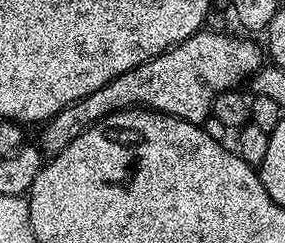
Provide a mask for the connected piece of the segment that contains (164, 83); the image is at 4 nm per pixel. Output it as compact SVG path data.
M201 30L195 32L194 35L186 38L178 46L163 52L161 56L156 56L152 60L142 62L137 68L131 68L122 74L118 74L118 78L114 78L106 86L94 90L94 94L90 94L81 100L76 100L58 114L54 114L52 119L43 125L44 133L41 134L40 140L38 139L38 147L41 153L47 154L49 157L57 156L59 152L66 150L66 146L70 146L70 142L74 142L74 138L82 135L91 124L97 124L103 116L108 116L111 112L122 112L126 108L137 106L154 112L165 112L168 116L185 120L191 124L203 125L204 121L210 116L212 99L219 92L225 92L231 88L243 85L243 80L245 83L245 81L252 77L266 60L261 45L259 43L256 45L252 41L255 39L244 38L248 40L239 40L238 37L227 36L224 32L208 31Z

